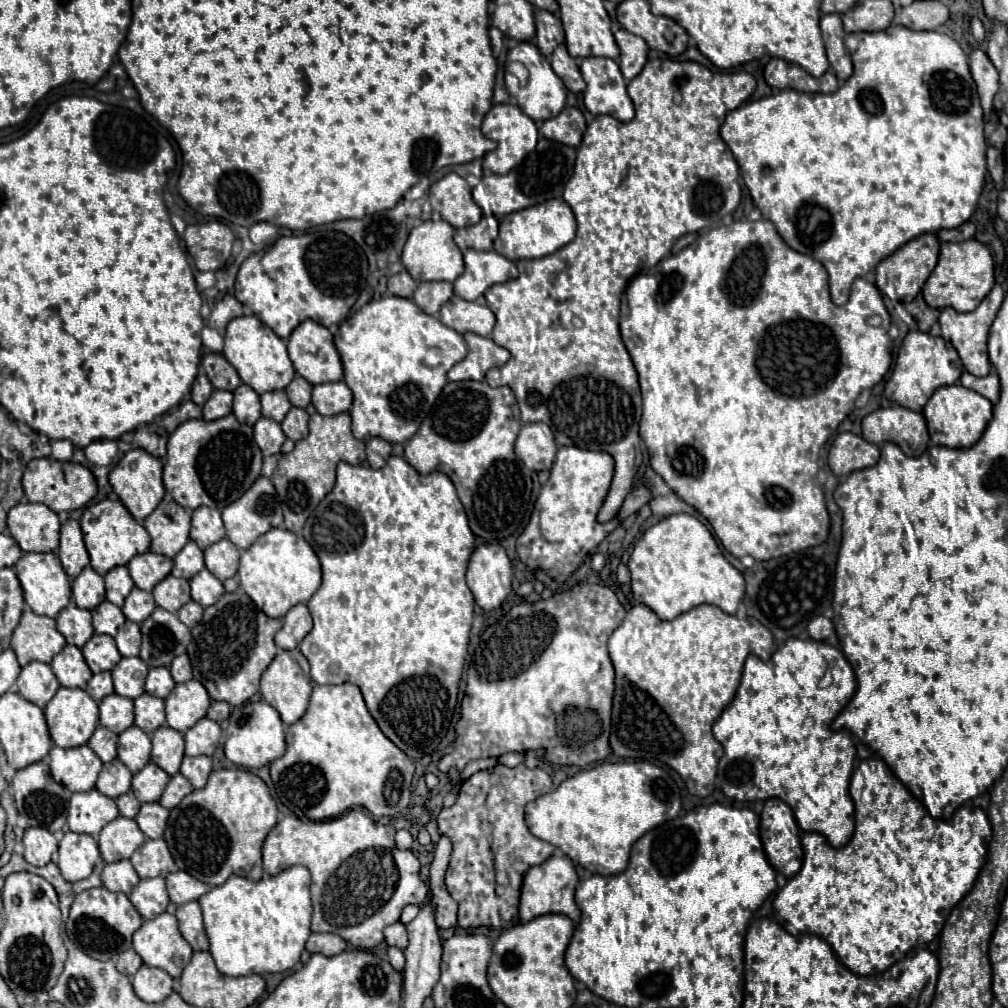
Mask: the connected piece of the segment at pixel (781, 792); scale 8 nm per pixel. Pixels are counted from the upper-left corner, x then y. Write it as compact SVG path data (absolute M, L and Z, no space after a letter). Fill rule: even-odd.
M792 637L770 657L770 661L760 661L756 655L748 655L736 697L712 727L716 741L724 747L716 777L724 795L736 801L778 797L792 807L802 831L826 835L832 847L846 845L854 833L854 803L848 785L854 771L856 749L852 735L848 731L834 731L832 721L852 699L854 691L854 669L846 661L844 653L828 643ZM826 669L832 673L832 685L820 689L818 681Z

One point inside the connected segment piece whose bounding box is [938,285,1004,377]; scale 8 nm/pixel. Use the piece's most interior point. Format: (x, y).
(967, 332)

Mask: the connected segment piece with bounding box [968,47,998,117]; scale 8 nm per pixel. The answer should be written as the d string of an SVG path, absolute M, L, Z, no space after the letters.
M974 47L968 57L970 57L970 73L978 85L978 95L984 107L984 117L988 117L992 111L994 93L998 91L998 71L980 47Z

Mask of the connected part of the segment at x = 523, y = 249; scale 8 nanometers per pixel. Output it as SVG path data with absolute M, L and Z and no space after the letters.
M548 199L546 203L505 216L499 223L499 232L493 248L510 261L538 259L558 251L560 247L570 243L574 235L576 235L576 219L568 203L562 199Z

